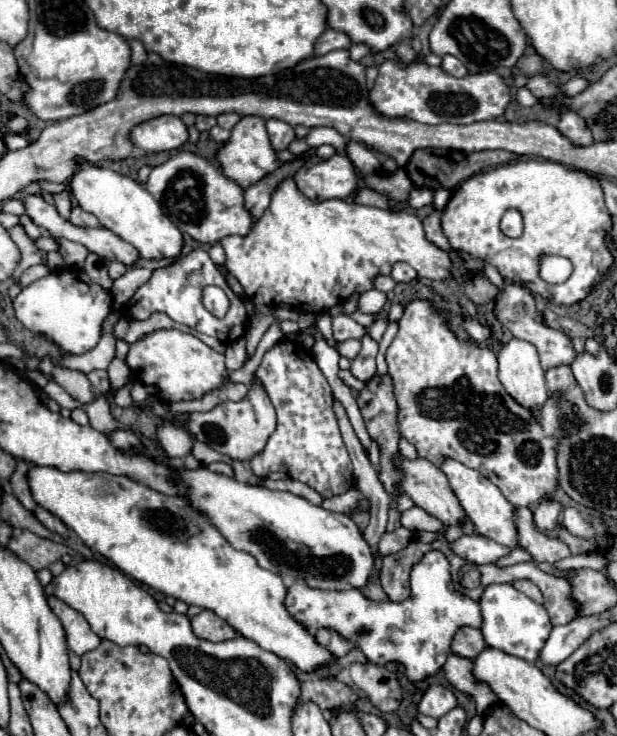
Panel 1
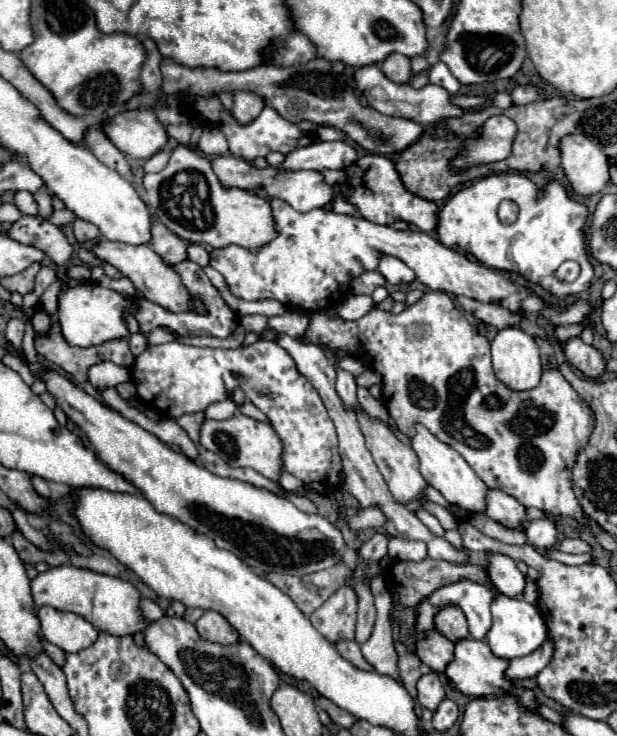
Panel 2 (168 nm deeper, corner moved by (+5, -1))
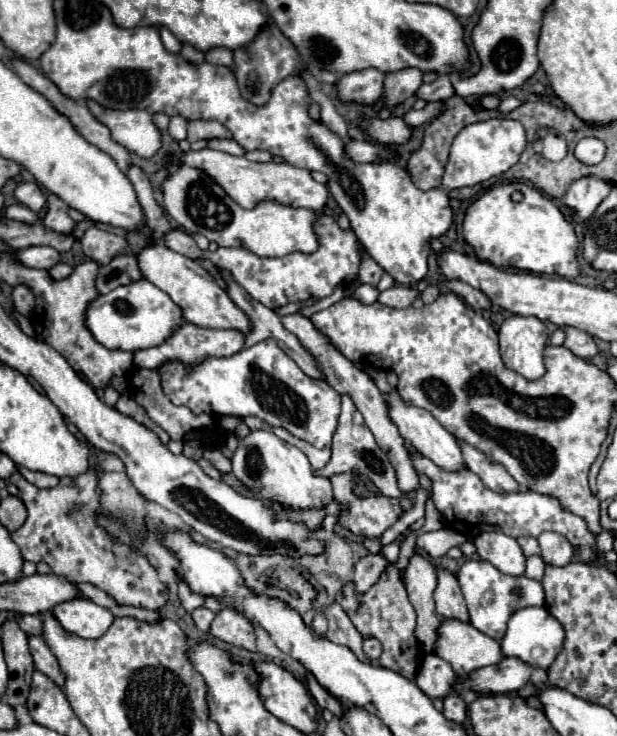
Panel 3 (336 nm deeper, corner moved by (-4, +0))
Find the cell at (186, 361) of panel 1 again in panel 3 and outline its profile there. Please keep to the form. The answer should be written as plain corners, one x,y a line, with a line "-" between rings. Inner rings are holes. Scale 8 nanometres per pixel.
270,340
258,342
250,348
240,350
238,354
230,358
206,358
206,362
202,362
200,366
192,370
186,370
178,362
166,362
158,370
162,374
164,394
174,404
188,406
194,414
206,412
214,416
238,416
238,418
256,416
264,420
268,426
286,428
292,436
306,440
314,448
330,446
330,438
334,434
334,426
338,424
338,414
340,414
340,394
334,388
326,386
326,382
314,380
306,376
302,370
298,370
296,362
290,356
282,354
276,342
270,342

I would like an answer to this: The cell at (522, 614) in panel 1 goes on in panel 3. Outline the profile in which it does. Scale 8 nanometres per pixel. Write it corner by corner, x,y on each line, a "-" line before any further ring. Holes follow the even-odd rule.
530,606
530,608
522,608
514,612
508,622
506,636
502,640
504,656
520,658
522,662
530,664
532,668
540,668
540,670
548,670
554,664
562,646
564,646
562,624
546,608
538,608
538,606

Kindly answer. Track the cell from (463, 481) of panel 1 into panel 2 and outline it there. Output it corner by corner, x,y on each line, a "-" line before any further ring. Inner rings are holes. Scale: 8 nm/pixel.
417,425
417,435
411,439
411,445
413,445
413,449
415,449
417,457
419,457
421,473
423,473
423,477
427,479
427,483
431,487
435,487
449,503
455,503
455,505
463,507
469,513
485,513
489,487
475,475
475,471
465,463
465,459
455,449
441,443
439,439
435,439
421,425

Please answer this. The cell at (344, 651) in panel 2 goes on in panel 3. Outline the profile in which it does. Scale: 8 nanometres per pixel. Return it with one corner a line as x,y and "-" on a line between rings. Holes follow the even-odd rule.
332,602
326,612
324,612
326,620
328,620
328,630
324,634
324,638
328,638
330,642
334,644
342,644
346,648
350,648
354,652
354,656
360,660
360,662
366,662
368,658
364,656
362,652
362,634
356,630
356,626
352,624
352,620
348,618
348,614
336,604

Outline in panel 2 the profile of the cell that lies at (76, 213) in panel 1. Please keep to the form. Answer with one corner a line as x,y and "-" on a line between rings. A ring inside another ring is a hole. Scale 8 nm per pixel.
83,219
73,221
73,233
75,233
79,243
87,243
87,241
93,241
99,237
99,229
95,225
83,221

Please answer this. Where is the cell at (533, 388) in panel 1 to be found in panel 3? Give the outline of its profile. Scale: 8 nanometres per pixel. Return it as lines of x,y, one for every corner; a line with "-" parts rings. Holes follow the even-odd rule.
514,314
502,322
498,334
504,364
528,380
542,378
546,372
542,350
548,344
544,322
534,316

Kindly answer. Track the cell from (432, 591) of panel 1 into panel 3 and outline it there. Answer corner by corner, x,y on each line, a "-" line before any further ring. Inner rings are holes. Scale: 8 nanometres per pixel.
468,560
464,562
464,566
458,572
458,582
464,594
464,600
468,604
468,612
470,612
470,624
480,630
482,634
500,640
506,634
506,624
508,618
520,610
520,608
528,608
528,606
544,606
544,588
538,580
530,580
526,576
508,576
502,574
498,568
494,568
490,562
484,560
-
520,588
518,594
514,594
512,590

